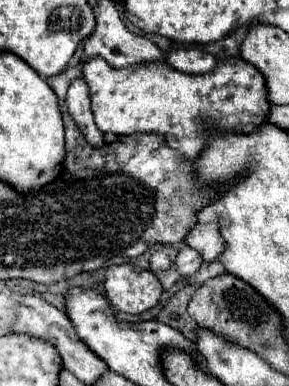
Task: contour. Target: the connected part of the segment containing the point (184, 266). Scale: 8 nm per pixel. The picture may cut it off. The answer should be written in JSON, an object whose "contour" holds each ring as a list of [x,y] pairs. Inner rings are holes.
{"contour":[[[183,246],[179,252],[177,252],[177,258],[175,258],[175,266],[177,266],[177,272],[181,276],[191,276],[199,270],[199,266],[203,264],[203,258],[197,254],[197,250],[193,250],[191,246]]]}

